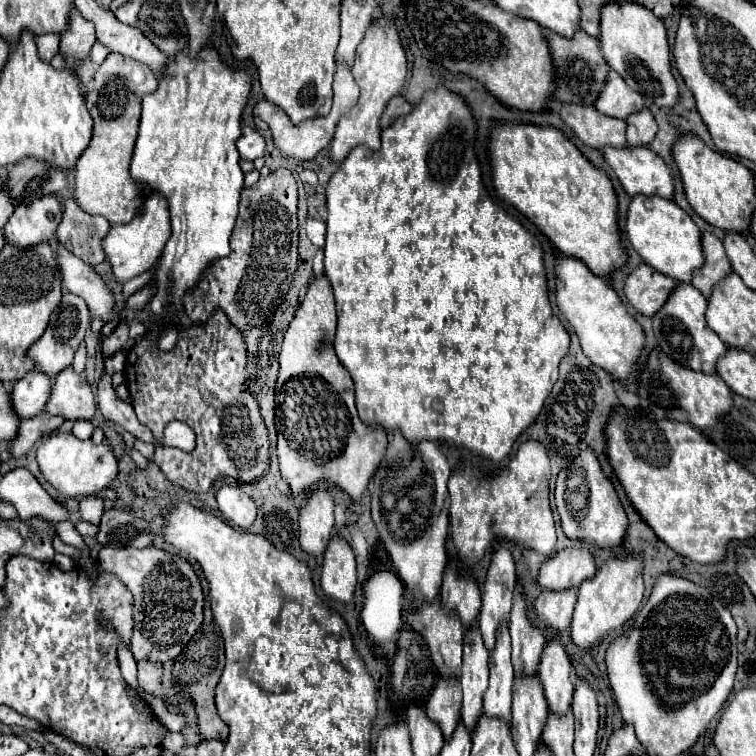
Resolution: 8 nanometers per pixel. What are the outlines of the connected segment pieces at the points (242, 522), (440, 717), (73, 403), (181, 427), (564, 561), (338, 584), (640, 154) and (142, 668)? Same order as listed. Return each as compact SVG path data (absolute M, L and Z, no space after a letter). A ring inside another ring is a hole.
M230 485L220 487L216 493L216 503L224 521L228 521L232 527L248 529L256 519L254 501L238 487L230 487Z
M440 679L428 697L426 713L430 715L430 721L434 721L442 729L444 741L448 741L454 729L458 727L460 707L462 707L460 683Z
M72 367L58 373L44 411L52 417L62 415L66 421L92 419L96 413L96 401L86 377L76 375Z
M182 421L168 423L168 427L164 431L164 445L172 445L172 447L178 447L178 449L190 453L194 449L194 443L196 443L194 431L186 423L182 423Z
M578 543L542 563L538 585L542 591L578 589L582 581L594 577L594 573L596 565L588 545Z
M332 537L322 561L322 591L338 603L352 603L356 591L356 559L342 537Z
M602 147L602 159L612 167L628 195L658 195L672 199L674 185L666 163L648 147Z
M150 661L138 663L138 683L146 693L162 697L160 677L162 677L162 665L160 663L150 663Z

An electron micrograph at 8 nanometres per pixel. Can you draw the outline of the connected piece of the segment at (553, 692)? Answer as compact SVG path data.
M550 641L544 647L538 677L544 687L544 697L550 713L566 715L570 711L570 701L574 695L572 663L564 653L560 641Z

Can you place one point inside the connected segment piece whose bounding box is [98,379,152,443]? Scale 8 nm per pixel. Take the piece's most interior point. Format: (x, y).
(116, 411)

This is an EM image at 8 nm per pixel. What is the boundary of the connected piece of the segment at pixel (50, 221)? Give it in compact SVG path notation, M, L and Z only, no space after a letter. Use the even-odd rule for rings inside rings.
M56 195L36 199L28 205L18 205L4 225L6 243L16 249L28 249L30 245L48 241L60 221L60 209L62 203Z

